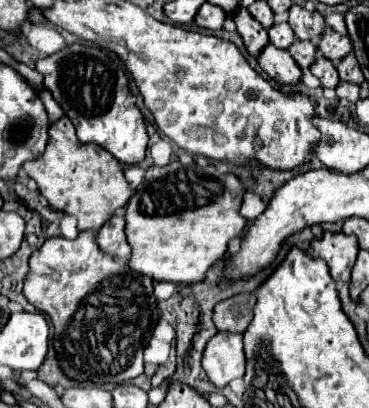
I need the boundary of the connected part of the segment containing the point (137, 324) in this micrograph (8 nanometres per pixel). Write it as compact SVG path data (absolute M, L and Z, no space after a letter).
M79 232L75 240L49 238L29 258L29 274L25 278L23 294L39 312L53 324L53 348L57 362L69 380L87 384L123 384L143 374L143 352L153 336L159 320L157 300L153 296L153 282L149 276L133 272L125 264L115 262L101 252L93 232Z

